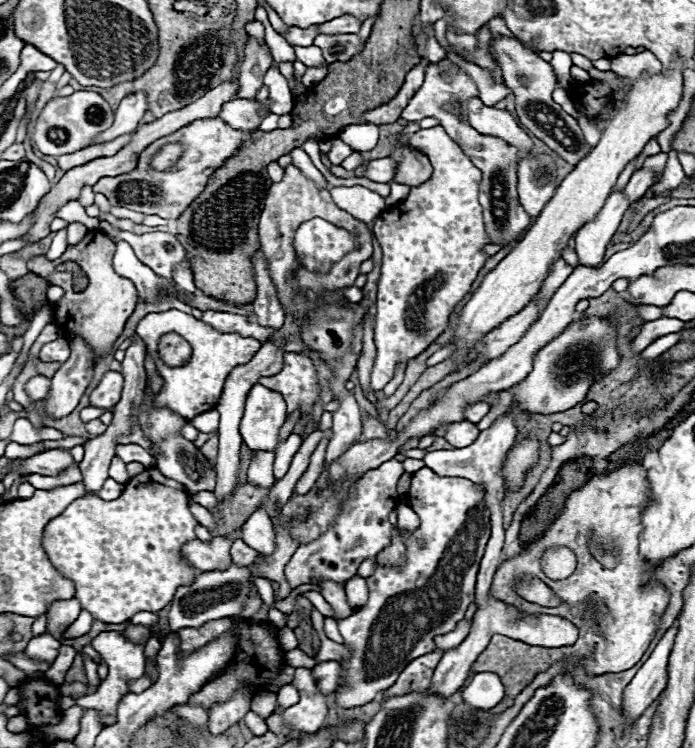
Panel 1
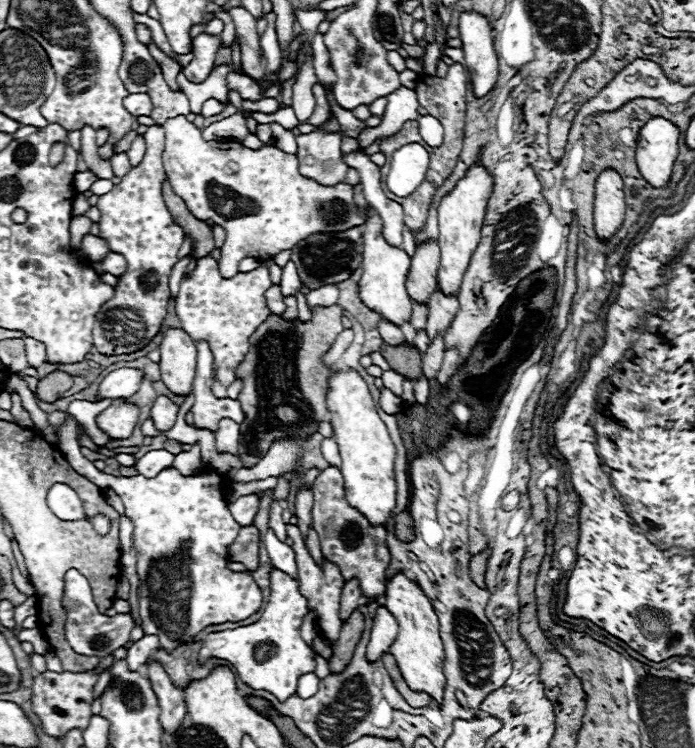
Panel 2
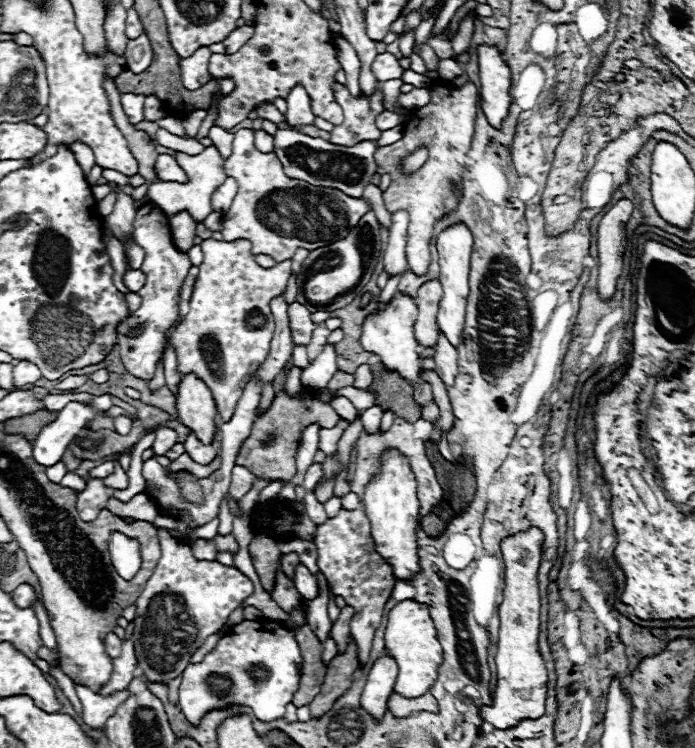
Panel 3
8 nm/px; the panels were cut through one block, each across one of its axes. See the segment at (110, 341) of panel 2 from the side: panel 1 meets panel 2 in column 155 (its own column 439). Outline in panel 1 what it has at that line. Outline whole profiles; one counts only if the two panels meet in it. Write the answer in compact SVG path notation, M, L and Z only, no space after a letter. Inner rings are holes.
M440 125L412 134L410 146L416 146L428 156L432 164L432 176L424 184L410 188L408 198L380 214L372 228L382 248L382 270L376 300L378 312L374 322L376 358L370 374L372 392L382 390L394 378L398 364L408 364L414 360L448 328L450 314L454 312L456 304L470 292L472 282L488 258L484 246L490 242L490 236L482 220L482 206L478 204L478 186L482 178L478 168L474 168L468 156Z

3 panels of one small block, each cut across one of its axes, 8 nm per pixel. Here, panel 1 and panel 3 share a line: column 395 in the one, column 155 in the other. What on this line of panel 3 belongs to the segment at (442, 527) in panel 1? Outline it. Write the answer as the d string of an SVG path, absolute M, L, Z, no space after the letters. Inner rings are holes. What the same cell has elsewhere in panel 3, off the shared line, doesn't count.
M158 532L158 536L162 550L160 560L144 592L136 598L134 648L144 676L166 684L184 672L190 656L226 622L232 610L254 592L254 586L240 570L220 562L196 560L190 546L184 546L182 540L174 540L166 532Z

